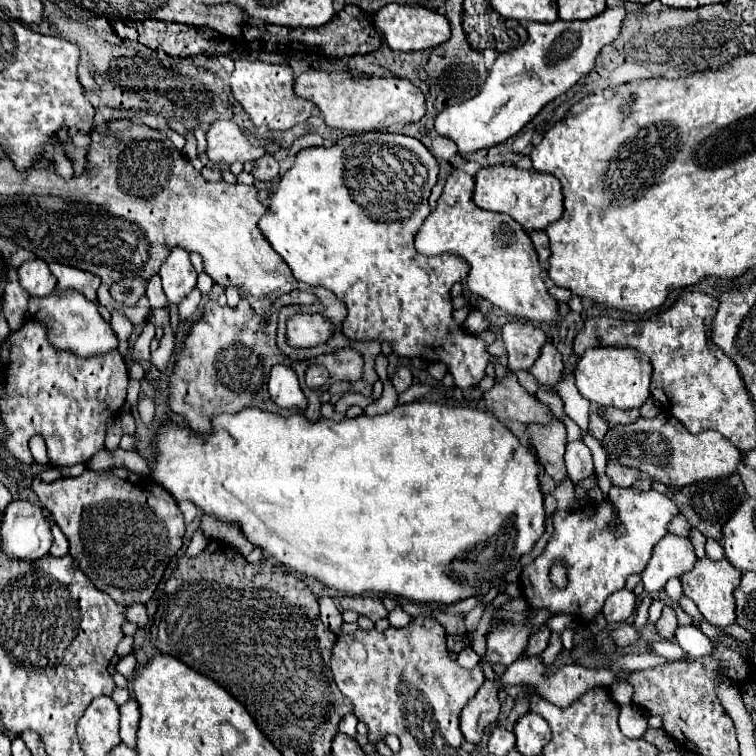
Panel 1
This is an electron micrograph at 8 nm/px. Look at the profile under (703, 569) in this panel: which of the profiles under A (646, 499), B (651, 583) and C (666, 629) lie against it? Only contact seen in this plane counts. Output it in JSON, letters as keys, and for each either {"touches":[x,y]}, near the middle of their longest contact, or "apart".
{"A":"apart","B":{"touches":[688,569]},"C":"apart"}

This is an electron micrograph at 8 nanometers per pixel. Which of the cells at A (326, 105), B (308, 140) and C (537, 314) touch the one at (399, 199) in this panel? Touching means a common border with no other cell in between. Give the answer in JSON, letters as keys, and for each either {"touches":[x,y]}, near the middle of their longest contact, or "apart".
{"A":{"touches":[363,132]},"B":{"touches":[309,147]},"C":{"touches":[439,253]}}

